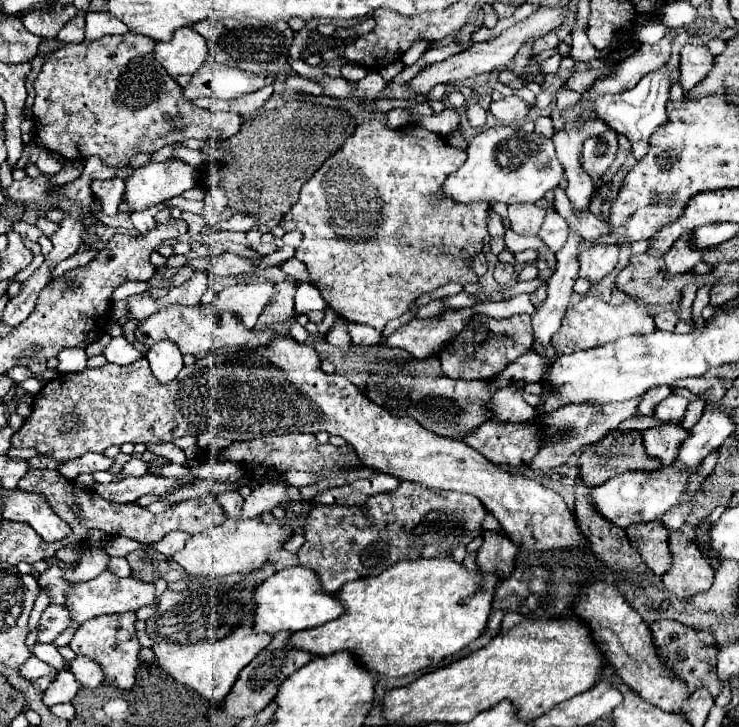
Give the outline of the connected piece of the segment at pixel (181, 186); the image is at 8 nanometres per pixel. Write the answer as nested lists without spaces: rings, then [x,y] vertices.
[[[179,158],[165,162],[149,162],[137,168],[125,184],[125,200],[137,212],[155,206],[163,200],[175,198],[197,186],[199,170]]]

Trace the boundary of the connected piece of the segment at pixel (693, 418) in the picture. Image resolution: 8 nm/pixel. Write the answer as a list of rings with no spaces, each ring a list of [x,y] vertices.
[[[691,402],[691,404],[689,404],[689,408],[687,408],[687,416],[685,416],[685,420],[681,422],[681,426],[683,426],[687,432],[689,432],[689,430],[693,428],[693,424],[701,418],[703,406],[705,406],[705,404],[701,404],[701,402]]]

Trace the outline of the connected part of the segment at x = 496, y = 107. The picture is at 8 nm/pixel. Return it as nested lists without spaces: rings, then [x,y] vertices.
[[[505,96],[499,102],[491,102],[489,110],[501,124],[521,124],[529,114],[529,104],[517,96]]]

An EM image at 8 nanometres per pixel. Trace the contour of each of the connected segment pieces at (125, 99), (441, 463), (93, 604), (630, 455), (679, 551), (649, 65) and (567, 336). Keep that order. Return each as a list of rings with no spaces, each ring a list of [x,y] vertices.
[[[117,34],[103,36],[95,42],[65,44],[61,50],[53,52],[43,64],[35,80],[35,134],[43,144],[61,154],[66,160],[86,160],[97,154],[107,164],[121,166],[129,162],[131,156],[139,152],[157,152],[159,148],[191,138],[221,142],[235,136],[241,130],[243,118],[235,112],[215,112],[195,106],[183,96],[183,88],[163,70],[163,66],[153,56],[155,42],[147,36]]]
[[[275,338],[269,346],[251,352],[201,358],[185,366],[169,384],[161,384],[151,374],[145,356],[127,366],[107,362],[101,368],[59,374],[35,396],[33,412],[11,438],[11,446],[35,446],[41,454],[67,462],[87,452],[123,446],[125,442],[159,444],[201,432],[213,432],[231,440],[251,440],[261,434],[329,432],[353,446],[363,466],[419,482],[433,490],[473,494],[499,520],[503,532],[519,540],[521,550],[539,552],[587,544],[581,532],[577,532],[573,512],[569,512],[555,490],[523,474],[503,472],[465,442],[433,436],[433,432],[411,418],[391,416],[363,396],[347,378],[323,374],[317,352],[291,338]]]
[[[105,570],[103,574],[99,574],[97,578],[89,580],[89,582],[81,582],[81,584],[73,584],[67,590],[67,608],[73,612],[73,628],[67,628],[61,636],[57,636],[55,642],[63,642],[63,646],[67,646],[71,642],[71,636],[75,634],[75,626],[83,624],[85,620],[91,620],[95,616],[101,614],[123,614],[129,610],[139,610],[143,606],[149,606],[155,600],[155,586],[149,582],[141,582],[139,578],[117,578],[113,572]]]
[[[613,430],[599,442],[589,444],[579,458],[579,476],[583,478],[583,482],[589,482],[591,486],[599,486],[605,480],[629,470],[657,470],[657,468],[661,468],[661,460],[647,456],[647,450],[643,446],[643,436],[639,430],[629,430],[629,432]]]
[[[675,530],[669,532],[669,548],[673,564],[669,572],[663,574],[663,584],[669,592],[677,598],[689,598],[711,588],[715,570],[693,540],[687,540],[679,530]]]
[[[665,34],[659,44],[643,44],[633,56],[625,58],[621,62],[621,68],[617,68],[617,76],[605,76],[605,80],[597,80],[593,84],[591,92],[583,94],[585,98],[601,96],[605,92],[621,92],[625,88],[633,88],[641,76],[653,72],[653,68],[659,68],[665,64],[671,56],[671,46],[673,46],[675,34]]]
[[[587,296],[571,308],[569,316],[565,316],[561,330],[557,332],[557,336],[553,336],[553,346],[555,346],[557,354],[573,354],[579,350],[589,350],[589,348],[601,346],[605,342],[613,342],[621,336],[653,332],[653,330],[655,330],[655,318],[643,302],[629,298],[619,306],[611,306],[611,304],[603,302],[601,298]]]

